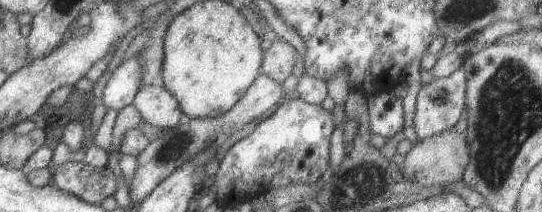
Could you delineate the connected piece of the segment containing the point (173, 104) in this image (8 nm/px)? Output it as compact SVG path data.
M143 87L134 104L141 111L144 121L165 130L177 127L186 120L179 100L165 87Z

